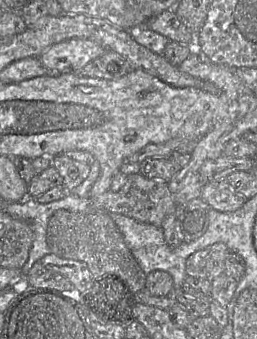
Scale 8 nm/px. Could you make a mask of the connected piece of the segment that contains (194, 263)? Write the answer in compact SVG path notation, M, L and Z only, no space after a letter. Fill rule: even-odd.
M216 243L192 254L186 261L186 274L189 277L212 281L224 274L225 260L230 253L223 243Z

